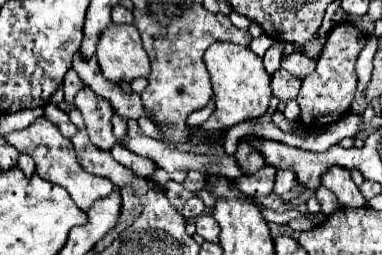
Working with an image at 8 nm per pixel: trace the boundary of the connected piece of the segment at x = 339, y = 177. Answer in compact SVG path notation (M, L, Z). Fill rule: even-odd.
M332 167L324 177L322 177L322 185L328 187L340 201L342 207L348 209L360 209L366 205L366 199L362 197L360 189L354 185L354 181L350 179L350 171L344 167Z

